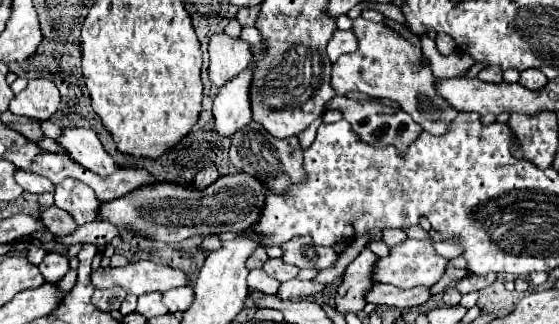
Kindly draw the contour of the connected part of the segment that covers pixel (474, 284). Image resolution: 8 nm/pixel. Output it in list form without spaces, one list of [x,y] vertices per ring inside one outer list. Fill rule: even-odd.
[[[467,275],[467,277],[463,277],[463,279],[459,279],[459,281],[455,283],[455,289],[457,289],[461,295],[465,295],[465,293],[479,291],[479,289],[491,285],[495,279],[497,279],[497,275]]]

